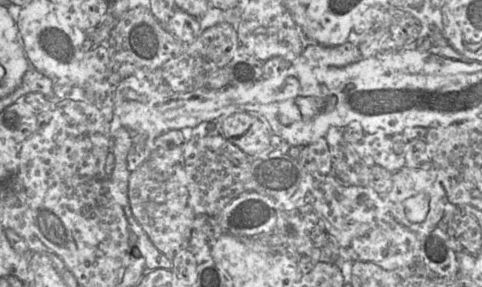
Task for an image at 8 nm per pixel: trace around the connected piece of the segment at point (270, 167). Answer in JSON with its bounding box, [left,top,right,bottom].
[128,134,314,261]

